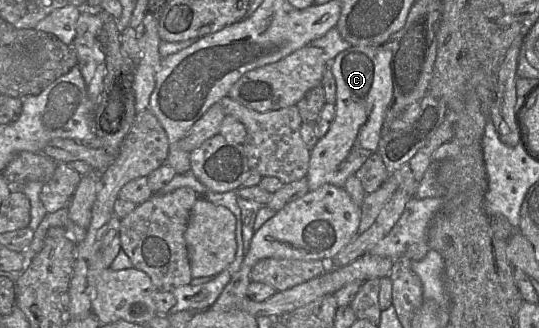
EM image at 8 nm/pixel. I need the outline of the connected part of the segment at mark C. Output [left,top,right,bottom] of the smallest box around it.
[307,46,393,191]

